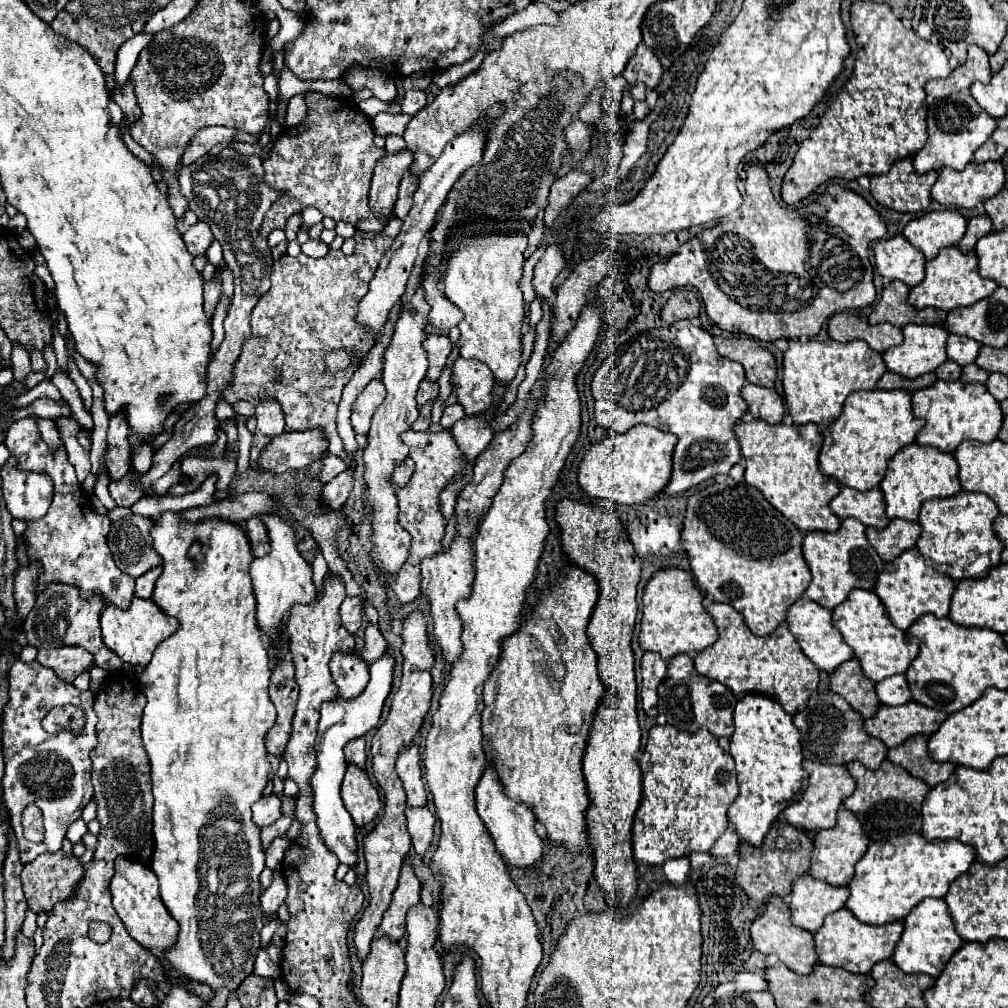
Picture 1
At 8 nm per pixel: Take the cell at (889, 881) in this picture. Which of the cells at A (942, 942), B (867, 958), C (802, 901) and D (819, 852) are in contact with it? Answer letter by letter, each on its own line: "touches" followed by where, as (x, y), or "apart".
A: touches (921, 901)
B: touches (869, 923)
C: touches (848, 895)
D: touches (857, 861)

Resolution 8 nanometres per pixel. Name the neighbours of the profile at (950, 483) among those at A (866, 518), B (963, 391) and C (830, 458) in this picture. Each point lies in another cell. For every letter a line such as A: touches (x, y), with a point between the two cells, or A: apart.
A: touches (884, 504)
B: touches (933, 447)
C: touches (891, 458)

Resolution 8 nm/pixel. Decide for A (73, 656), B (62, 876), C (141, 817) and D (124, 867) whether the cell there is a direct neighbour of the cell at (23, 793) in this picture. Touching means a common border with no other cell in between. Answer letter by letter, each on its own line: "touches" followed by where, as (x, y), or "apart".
A: touches (53, 671)
B: touches (42, 853)
C: touches (93, 746)
D: apart

